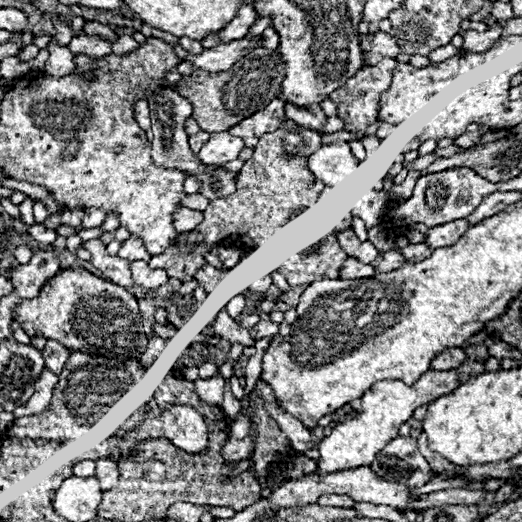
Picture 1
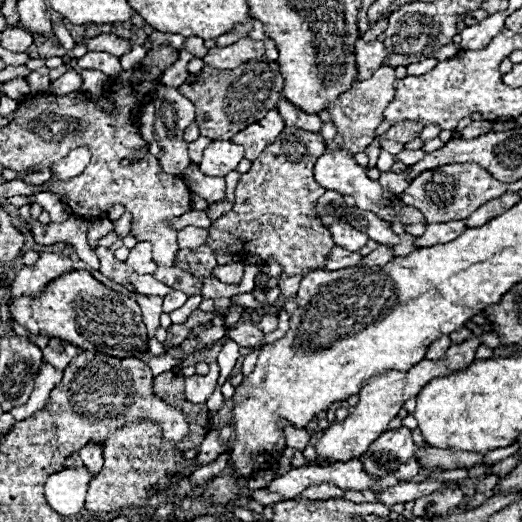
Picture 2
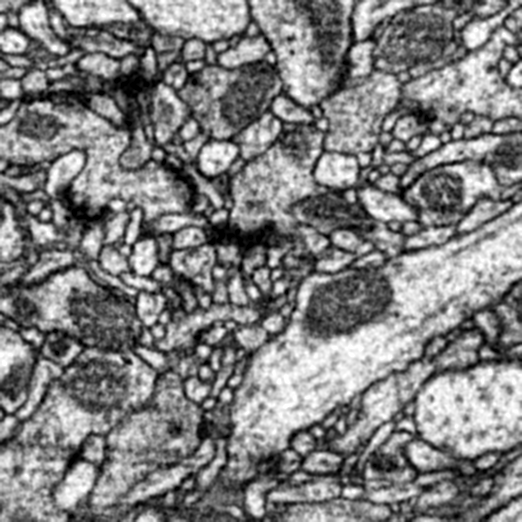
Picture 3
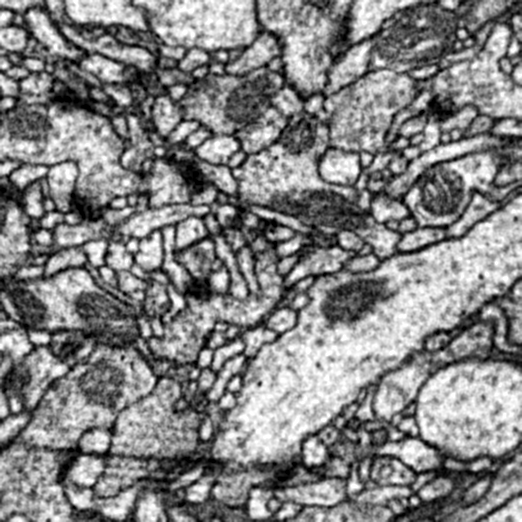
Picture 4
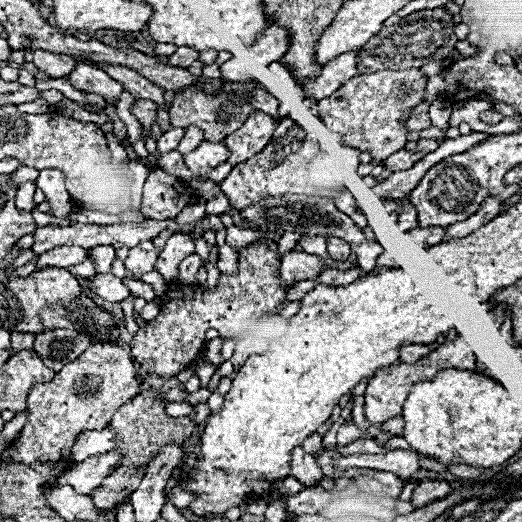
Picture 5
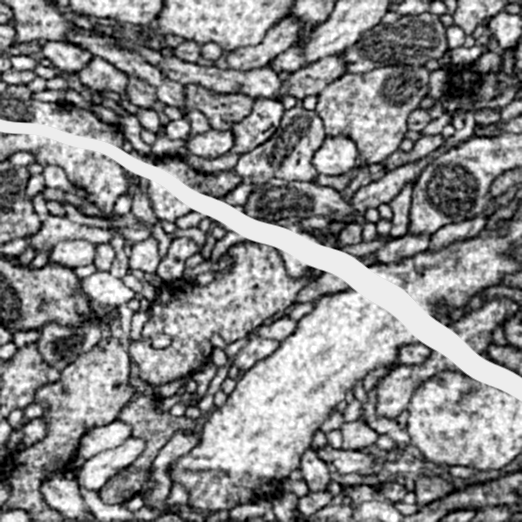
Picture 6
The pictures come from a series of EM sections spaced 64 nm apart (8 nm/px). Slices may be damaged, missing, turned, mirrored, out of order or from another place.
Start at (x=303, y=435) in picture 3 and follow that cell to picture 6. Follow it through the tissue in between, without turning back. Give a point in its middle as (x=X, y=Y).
(x=318, y=476)

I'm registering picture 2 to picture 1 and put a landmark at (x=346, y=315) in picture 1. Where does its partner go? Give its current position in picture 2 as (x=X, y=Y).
(x=343, y=307)

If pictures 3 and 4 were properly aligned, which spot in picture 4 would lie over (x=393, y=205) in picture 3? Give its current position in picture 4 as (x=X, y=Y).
(x=394, y=204)

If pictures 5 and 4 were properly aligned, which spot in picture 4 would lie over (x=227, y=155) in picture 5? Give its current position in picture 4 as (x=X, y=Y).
(x=238, y=145)

